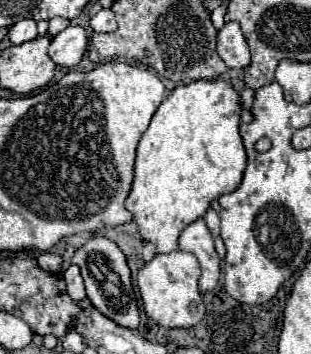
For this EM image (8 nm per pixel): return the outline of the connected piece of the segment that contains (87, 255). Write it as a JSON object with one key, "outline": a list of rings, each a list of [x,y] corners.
{"outline":[[[91,237],[83,247],[79,247],[71,259],[79,269],[85,283],[85,291],[89,301],[97,311],[101,311],[105,317],[115,321],[121,327],[137,329],[139,327],[139,309],[137,309],[137,297],[131,285],[131,271],[127,265],[127,259],[123,251],[117,247],[115,241],[107,237]]]}

